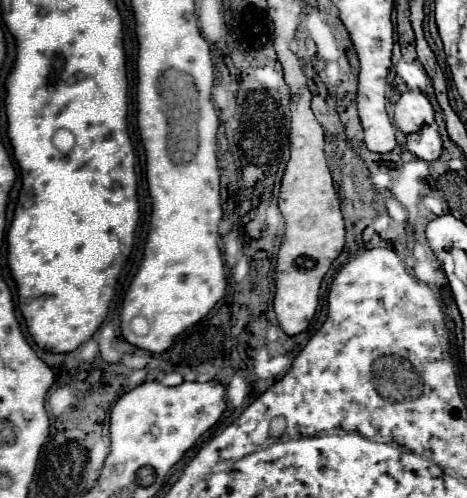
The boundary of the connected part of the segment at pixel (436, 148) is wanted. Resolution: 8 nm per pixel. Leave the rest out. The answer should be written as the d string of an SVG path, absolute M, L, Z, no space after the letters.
M425 125L419 133L407 135L407 149L429 163L437 161L443 153L443 141L439 137L437 125Z

